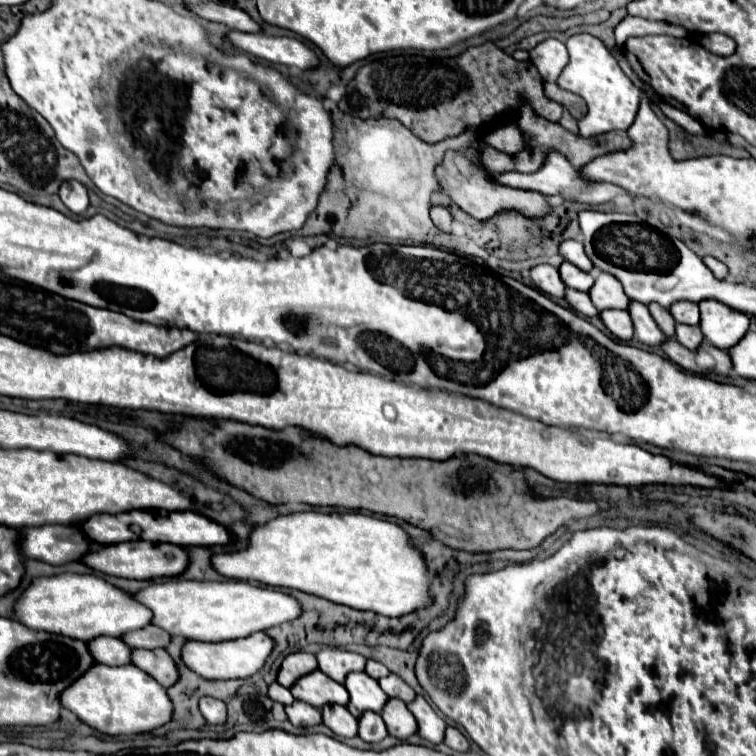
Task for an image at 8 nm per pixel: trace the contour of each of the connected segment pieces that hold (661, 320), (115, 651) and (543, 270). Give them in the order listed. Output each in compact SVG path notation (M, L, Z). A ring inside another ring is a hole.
M648 304L648 310L650 310L650 314L652 314L652 318L656 320L656 324L660 326L660 330L666 334L666 336L674 336L674 326L676 326L676 322L674 322L674 318L670 316L670 312L668 312L668 308L662 308L660 304Z
M98 636L92 642L88 642L90 654L94 656L94 662L106 664L106 666L126 666L130 664L130 648L120 640L112 636Z
M538 264L530 270L530 278L532 278L534 286L538 290L542 290L544 294L548 294L552 298L564 298L566 284L562 282L558 268L554 268L550 264Z

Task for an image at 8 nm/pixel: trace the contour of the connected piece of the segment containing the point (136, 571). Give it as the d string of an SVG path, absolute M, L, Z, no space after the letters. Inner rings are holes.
M137 540L102 546L98 548L98 552L94 552L94 556L86 556L86 560L80 560L80 562L108 576L130 578L130 580L152 580L152 578L162 578L162 576L178 576L180 572L186 570L188 556L184 548L174 546L174 544L157 544Z

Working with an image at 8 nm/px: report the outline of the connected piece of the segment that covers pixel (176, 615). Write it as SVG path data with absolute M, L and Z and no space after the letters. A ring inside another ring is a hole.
M166 580L138 590L134 594L134 600L152 610L154 626L170 632L172 636L184 636L186 640L200 642L224 642L244 638L300 616L300 604L296 602L296 598L272 588L262 588L236 580Z

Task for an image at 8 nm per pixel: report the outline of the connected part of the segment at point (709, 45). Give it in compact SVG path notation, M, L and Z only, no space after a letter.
M708 34L702 38L702 46L714 54L720 54L720 56L730 56L734 54L736 50L736 42L730 40L728 36L724 34Z

